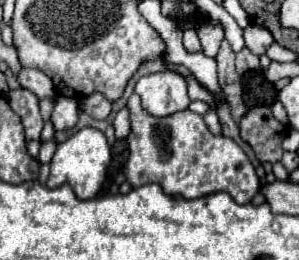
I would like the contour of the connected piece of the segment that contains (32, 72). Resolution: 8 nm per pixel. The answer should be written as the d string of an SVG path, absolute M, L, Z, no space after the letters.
M21 69L17 79L19 79L23 89L33 91L39 99L53 99L53 101L57 101L55 85L43 71L39 71L39 69Z

